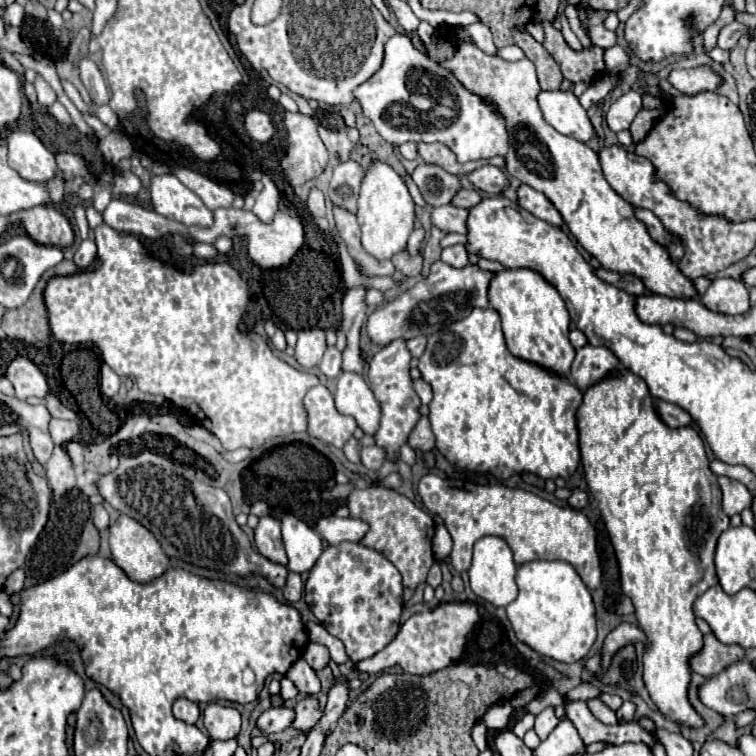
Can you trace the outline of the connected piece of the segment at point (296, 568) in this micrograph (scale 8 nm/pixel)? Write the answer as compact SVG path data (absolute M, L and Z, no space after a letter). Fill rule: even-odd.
M292 514L280 518L282 522L282 540L288 554L288 570L290 572L308 572L316 564L322 554L320 536L302 520Z

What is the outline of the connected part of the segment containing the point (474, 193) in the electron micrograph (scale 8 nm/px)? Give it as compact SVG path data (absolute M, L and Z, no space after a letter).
M460 190L460 194L456 194L456 198L452 200L454 206L462 206L462 208L474 208L482 202L482 194L478 190Z

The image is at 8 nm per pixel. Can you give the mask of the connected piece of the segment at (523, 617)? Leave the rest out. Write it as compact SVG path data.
M534 560L518 566L518 598L506 606L516 638L542 656L558 662L582 660L596 640L596 618L590 590L566 562Z

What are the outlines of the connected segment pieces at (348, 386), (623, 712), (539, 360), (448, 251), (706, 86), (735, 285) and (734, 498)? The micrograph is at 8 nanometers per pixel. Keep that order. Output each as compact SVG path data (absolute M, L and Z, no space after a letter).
M342 372L334 392L336 410L344 416L352 416L364 434L374 436L380 426L380 406L364 382L362 376Z
M624 700L624 704L622 704L622 706L620 706L620 710L616 712L616 716L618 716L618 722L620 722L620 724L632 722L634 714L636 714L636 704L634 704L632 700Z
M530 268L504 270L498 272L496 278L492 278L488 298L492 308L502 318L506 346L516 358L532 362L558 376L570 374L570 364L576 354L574 346L568 340L570 316L564 306L564 300L554 286L550 286L538 272Z
M456 244L456 246L448 246L442 250L442 262L454 266L454 268L464 268L468 264L468 252L464 244Z
M706 66L694 69L675 69L670 72L668 82L684 94L698 94L714 90L720 84L720 78L714 76Z
M714 278L702 302L708 310L720 314L746 314L750 310L750 294L748 288L734 278Z
M720 476L718 482L722 488L722 506L728 516L740 514L744 508L752 506L754 494L744 484L740 484L738 480L726 478L726 476Z

